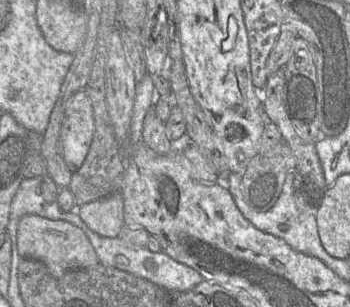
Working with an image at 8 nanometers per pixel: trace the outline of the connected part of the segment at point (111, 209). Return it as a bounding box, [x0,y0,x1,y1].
[77,192,124,237]

